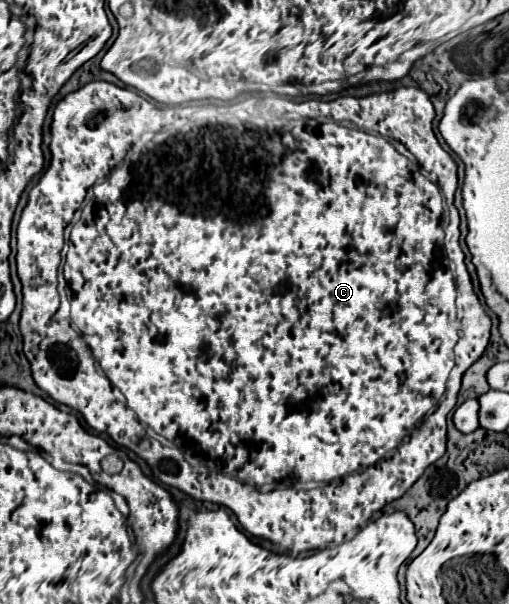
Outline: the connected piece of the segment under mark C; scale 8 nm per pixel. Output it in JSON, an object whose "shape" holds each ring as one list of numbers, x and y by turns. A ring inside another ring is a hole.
{"shape":[[94,80,94,82,88,82,88,84,86,84,86,86,82,86,82,88,80,88,80,90,76,90,76,92,72,92,72,94,68,94,68,96,64,96,64,98,62,98,62,100,60,100,60,102,58,102,58,104,56,104,56,108,54,108,54,114,52,114,52,124,50,124,50,154,52,154,52,160,50,160,50,166,48,166,48,170,46,170,46,172,44,172,44,174,42,174,42,178,40,178,40,182,38,182,38,184,36,184,36,186,34,186,34,188,32,188,32,190,30,190,30,198,28,198,28,204,26,204,26,208,24,208,24,212,22,212,22,218,20,218,20,224,18,224,18,254,16,254,16,270,18,270,18,278,20,278,20,282,22,282,22,314,20,314,20,332,22,332,22,338,24,338,24,356,26,356,26,358,28,358,28,362,30,362,30,368,32,368,32,378,34,378,34,382,36,382,36,384,38,384,38,388,40,388,40,390,44,390,44,392,46,392,46,394,48,394,48,396,50,396,50,398,52,398,52,400,56,400,56,402,58,402,58,404,64,404,64,406,68,406,68,408,72,408,72,410,76,410,76,412,80,412,80,414,82,414,82,416,84,416,84,420,86,420,86,424,88,424,88,426,90,426,90,428,94,428,94,430,96,430,96,432,106,432,106,434,108,434,108,436,110,436,110,438,112,438,112,440,114,440,114,442,116,442,116,444,120,444,120,446,124,446,124,448,128,448,128,450,132,450,132,452,134,452,134,454,138,454,138,456,140,456,140,458,142,458,142,460,146,460,146,464,148,464,148,466,150,466,150,470,152,470,152,476,154,476,154,478,158,478,158,480,160,480,160,482,162,482,162,484,166,484,166,486,172,486,172,488,178,488,178,490,182,490,182,492,184,492,184,494,188,494,188,496,192,496,192,498,194,498,194,500,202,500,202,502,214,502,214,504,220,504,220,506,226,506,226,508,230,508,230,510,232,510,232,512,234,512,234,514,236,514,236,518,238,518,238,520,240,520,240,524,242,524,242,528,244,528,244,530,246,530,246,532,250,532,250,534,252,534,252,536,258,536,258,538,266,538,266,540,270,540,270,542,274,542,274,544,282,544,282,546,284,546,284,548,286,548,286,550,290,550,290,552,294,552,294,554,298,554,298,552,306,552,306,550,320,550,320,548,328,548,328,546,334,546,334,544,340,544,340,542,344,542,344,540,346,540,346,538,350,538,350,536,352,536,352,534,354,534,354,532,356,532,356,530,358,530,358,528,360,528,360,526,364,526,364,524,366,524,366,522,368,522,368,520,370,520,370,518,372,518,372,514,374,514,374,512,378,512,378,510,382,510,382,508,384,508,384,506,386,506,386,504,390,504,390,502,394,502,394,500,398,500,398,498,400,498,400,496,402,496,402,494,404,494,404,492,406,492,406,490,408,490,408,488,410,488,410,486,412,486,412,484,414,484,414,482,416,482,416,480,418,480,418,478,420,478,420,476,422,476,422,472,424,472,424,470,426,470,426,468,428,468,428,466,430,466,430,464,434,464,434,462,436,462,436,460,438,460,438,458,440,458,440,456,442,456,442,454,444,454,444,452,446,452,446,420,444,420,444,418,446,418,446,416,448,416,448,412,450,412,450,410,452,410,452,408,454,408,454,406,456,406,456,404,457,404,457,400,458,400,458,399,457,399,457,398,458,398,458,390,460,390,460,388,461,388,461,381,462,381,462,376,463,376,463,374,464,374,464,372,466,372,466,370,468,370,468,368,470,368,470,366,472,366,472,364,474,364,474,362,476,362,476,360,478,360,478,358,480,358,480,356,482,356,482,352,484,352,484,348,486,348,486,344,488,344,488,338,490,338,490,326,492,326,492,322,490,322,490,318,488,318,488,314,486,314,486,312,484,312,484,308,482,308,482,306,480,306,480,302,478,302,478,296,476,296,476,294,474,294,474,290,472,290,472,282,470,282,470,276,468,276,468,270,466,270,466,266,464,266,464,264,460,264,460,266,458,266,458,268,456,268,456,284,454,284,454,278,452,278,452,272,450,272,450,268,448,268,448,260,446,260,446,256,444,256,444,244,442,244,442,240,444,240,444,232,460,232,460,230,458,230,458,226,460,226,460,216,458,216,458,210,456,210,456,208,454,208,454,192,456,192,456,186,458,186,458,176,456,176,456,164,454,164,454,160,452,160,452,158,450,158,450,154,448,154,448,152,444,152,444,150,442,150,442,146,440,146,440,144,438,144,438,140,436,140,436,136,434,136,434,130,432,130,432,120,434,120,434,106,432,106,432,102,430,102,430,98,428,98,428,96,426,96,426,92,424,92,424,90,420,90,420,88,398,88,398,90,392,90,392,92,382,92,382,94,374,94,374,96,366,96,366,98,354,98,354,96,342,96,342,98,336,98,336,100,332,100,332,102,322,102,322,100,314,100,314,99,308,99,308,100,306,100,306,101,303,101,303,102,300,102,300,104,298,104,298,102,296,102,296,101,295,101,295,100,293,100,293,99,291,99,291,100,290,100,290,99,289,99,289,98,286,98,286,97,280,97,280,96,275,96,275,98,274,98,274,96,268,96,268,97,267,97,267,98,266,98,266,97,265,97,265,96,259,96,259,100,258,100,258,99,257,99,257,98,256,98,256,97,254,97,254,96,249,96,249,97,247,97,247,98,246,98,246,99,245,99,245,100,243,100,243,102,242,102,242,101,239,101,239,102,237,102,237,104,233,104,233,103,229,103,229,104,227,104,227,105,225,105,225,104,219,104,219,105,216,105,216,104,211,104,211,107,210,107,210,105,187,105,187,106,171,106,171,107,159,107,159,108,156,108,156,106,154,106,154,104,152,104,152,102,148,102,148,100,146,100,146,98,142,98,142,96,140,96,140,94,136,94,136,92,132,92,132,90,128,90,128,88,120,88,120,86,116,86,116,84,108,84,108,82,100,82,100,80],[316,116,330,116,330,118,332,118,332,122,314,122,314,118,316,118],[338,120,348,120,348,122,352,122,352,124,356,124,356,128,346,128,346,126,342,126,342,124,338,124],[144,132,158,132,158,134,156,134,156,136,152,136,152,140,148,140,148,142,144,142,144,144,142,144,142,146,134,146,134,150,132,150,132,152,130,152,130,154,128,154,128,156,126,156,126,152,128,152,128,148,132,148,132,144,134,144,134,142,136,142,136,140,138,140,138,138,140,138,140,136,142,136,142,134,144,134],[386,138,390,138,390,140,398,140,398,142,402,142,402,144,404,144,404,146,406,146,406,148,408,148,408,150,410,150,410,152,412,152,412,154,414,154,414,158,416,158,416,160,418,160,418,164,420,164,420,166,422,166,422,168,424,168,424,170,426,170,426,172,430,172,430,174,434,174,434,178,436,178,436,184,438,184,438,186,440,186,440,188,442,188,442,192,444,192,444,198,446,198,446,206,448,206,448,224,444,224,444,230,442,230,442,226,440,226,440,216,442,216,442,196,440,196,440,190,438,190,438,186,436,186,436,184,434,184,434,182,430,182,430,180,428,180,428,178,424,178,424,176,422,176,422,174,420,174,420,170,418,170,418,166,416,166,416,164,412,164,412,162,410,162,410,160,408,160,408,158,404,158,404,156,402,156,402,154,400,154,400,152,396,152,396,150,394,150,394,146,392,146,392,144,390,144,390,142,388,142,388,140,386,140],[288,150,290,150,290,154,298,154,298,156,296,156,296,160,292,160,292,156,290,156,290,158,288,158,288,156,286,156,286,152,288,152],[222,166,230,166,230,168,238,168,238,166,244,166,244,168,250,168,250,166,254,166,254,168,252,168,252,170,256,170,256,172,258,172,258,170,260,170,260,166,262,166,262,174,264,174,264,178,266,178,266,184,262,184,262,180,260,180,260,176,248,176,248,174,218,174,218,172,220,172,220,170,222,170],[90,186,94,186,94,196,92,196,92,200,90,200,90,202,88,202,88,206,86,206,86,208,84,208,84,210,82,210,82,218,80,218,80,222,78,222,78,224,74,224,74,228,72,228,72,234,70,234,70,248,68,248,68,246,64,246,64,245,65,245,65,239,64,239,64,228,66,228,66,226,68,226,68,222,70,222,70,220,72,220,72,216,74,216,74,212,76,212,76,210,78,210,78,208,80,208,80,204,82,204,82,200,84,200,84,196,86,196,86,190,88,190,88,188,90,188],[442,396,444,396,444,400,442,400,442,402,440,402,440,404,438,404,438,408,436,408,436,410,434,410,434,412,432,412,432,414,430,414,430,418,428,418,428,422,426,422,426,420,424,420,424,416,426,416,426,414,428,414,428,412,430,412,430,410,432,410,432,408,434,408,434,406,436,406,436,402,438,402,438,400,440,400,440,398,442,398],[142,422,144,422,144,424,148,424,148,426,150,426,150,428,152,428,152,430,154,430,154,432,156,432,156,434,158,434,158,436,162,436,162,438,164,438,164,444,162,444,162,442,160,442,160,440,156,440,156,438,150,438,150,436,148,436,148,434,146,434,146,428,144,428,144,426,142,426],[406,436,410,436,410,440,408,440,408,442,406,442,406,444,400,444,400,442,402,442,402,440,404,440,404,438,406,438],[308,482,316,482,316,486,314,486,314,488,302,488,302,486,304,486,304,484,308,484]]}

